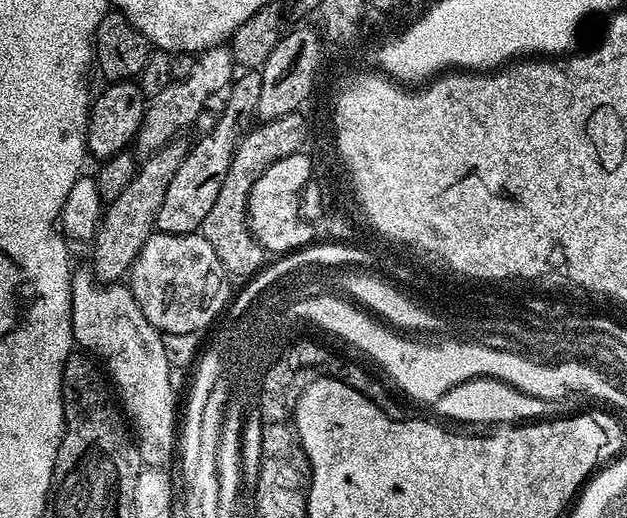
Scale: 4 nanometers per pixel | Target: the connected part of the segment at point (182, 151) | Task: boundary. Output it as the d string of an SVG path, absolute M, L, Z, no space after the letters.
M186 137L173 139L168 146L156 150L146 159L147 162L138 167L125 192L117 196L103 212L103 220L99 224L99 231L95 234L90 265L93 273L104 284L115 284L126 279L131 272L131 266L137 260L141 248L156 233L155 221L161 212L161 204L165 200L165 192L169 192L169 180L177 176L177 168L185 160L189 152Z

